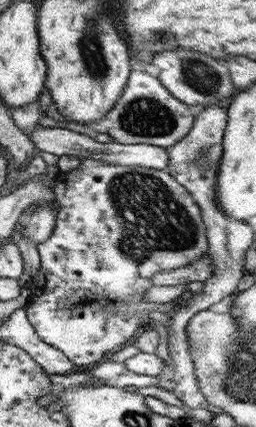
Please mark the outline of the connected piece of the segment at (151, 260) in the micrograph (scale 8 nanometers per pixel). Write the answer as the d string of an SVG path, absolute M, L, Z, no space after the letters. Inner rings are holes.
M85 159L80 168L66 173L65 180L55 186L55 191L61 205L57 227L50 240L39 245L43 267L38 288L34 288L36 298L27 312L45 342L62 350L79 366L90 367L106 361L108 352L116 352L132 338L143 314L133 312L134 328L114 328L116 314L110 311L131 308L132 304L148 304L142 297L159 270L184 268L208 254L208 230L200 204L193 195L168 171L154 167Z

